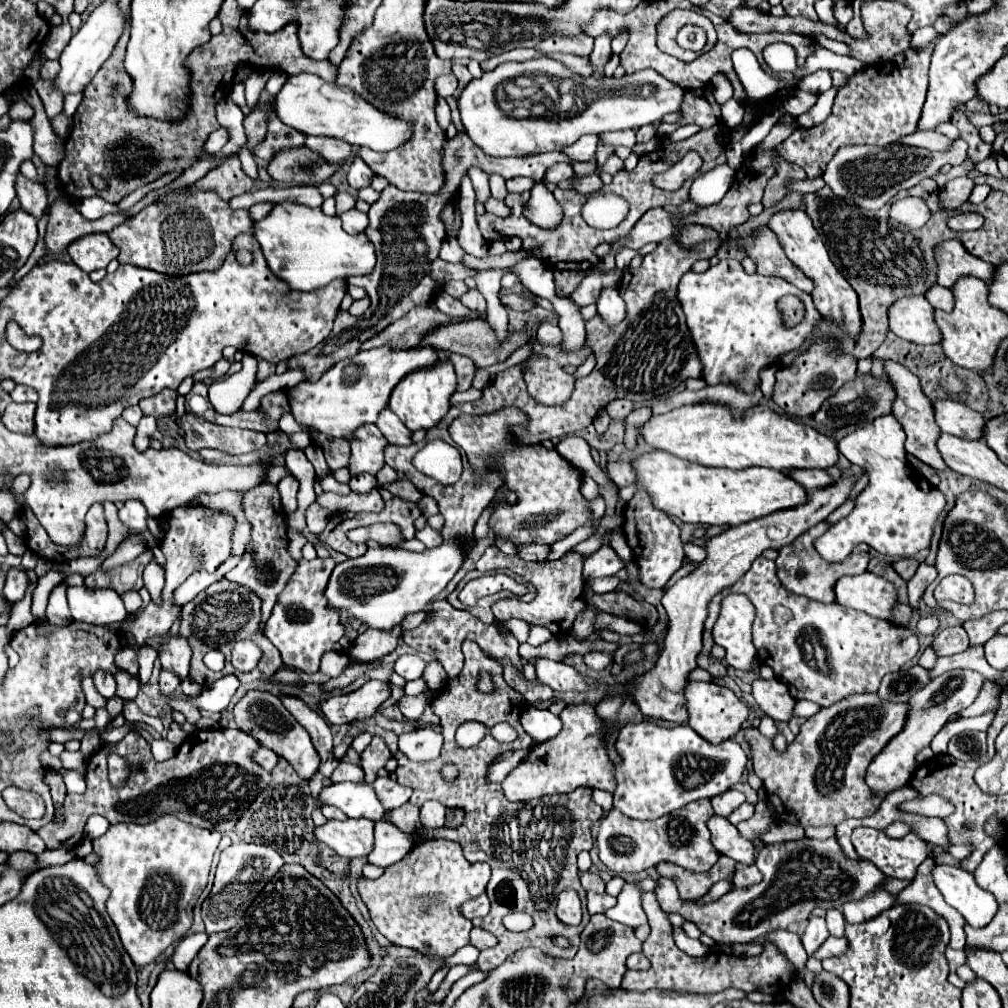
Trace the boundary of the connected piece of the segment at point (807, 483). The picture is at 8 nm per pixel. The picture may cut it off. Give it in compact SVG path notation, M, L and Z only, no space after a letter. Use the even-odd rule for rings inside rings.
M791 469L791 471L789 471L789 477L793 477L797 483L801 483L807 491L809 491L809 489L827 487L829 483L833 483L833 479L831 479L823 469L813 469L813 471Z

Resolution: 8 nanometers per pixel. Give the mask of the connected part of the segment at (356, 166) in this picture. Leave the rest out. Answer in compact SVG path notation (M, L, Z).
M355 157L349 167L349 175L347 175L349 185L353 189L367 187L371 183L371 177L373 177L373 171L369 171L369 167L365 167L365 161L361 157Z

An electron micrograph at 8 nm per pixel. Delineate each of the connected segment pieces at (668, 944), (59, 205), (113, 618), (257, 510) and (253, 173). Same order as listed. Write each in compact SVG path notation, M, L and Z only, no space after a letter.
M643 893L643 909L649 917L649 927L651 935L642 945L642 952L645 953L651 963L649 971L627 971L623 977L621 987L623 989L633 989L633 991L647 991L647 989L673 989L673 991L689 991L689 993L719 993L727 987L735 989L747 989L747 991L761 991L761 993L771 993L775 995L781 987L787 989L787 985L793 979L793 967L785 963L785 957L779 955L775 947L765 947L765 951L759 957L737 957L737 955L721 955L721 953L707 953L705 959L689 957L681 949L677 949L673 941L673 925L669 921L669 913L665 913L657 901L655 893Z
M57 197L49 207L49 221L45 231L45 249L49 253L61 253L75 239L89 233L111 233L119 223L127 221L125 213L109 213L95 221L85 219L71 203Z
M85 585L69 587L67 601L73 621L89 625L109 625L127 617L125 605L119 593L113 589L89 589Z
M263 482L251 490L244 491L243 505L245 505L245 515L247 515L249 523L253 525L251 545L247 545L247 549L253 547L253 553L245 555L241 559L241 563L225 575L225 579L247 587L249 591L253 591L261 599L261 623L259 623L259 629L263 633L265 621L271 615L271 609L273 609L273 605L277 601L277 595L283 591L283 587L287 585L287 581L295 573L297 561L287 551L285 513L283 513L283 507L281 507L281 497L277 486Z
M241 148L238 152L238 157L241 161L243 171L245 171L249 177L256 180L258 178L258 168L253 155L247 148Z

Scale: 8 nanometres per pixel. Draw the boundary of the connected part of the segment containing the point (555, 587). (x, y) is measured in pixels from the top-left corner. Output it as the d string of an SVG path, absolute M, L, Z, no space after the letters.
M491 545L485 549L485 553L481 557L481 573L489 573L489 571L497 571L497 569L513 569L513 573L517 573L523 581L531 583L537 589L535 599L529 603L523 603L519 599L499 599L497 603L493 603L493 615L497 621L507 621L511 617L517 617L527 623L547 627L553 635L563 635L567 629L571 629L575 617L585 609L583 557L577 551L567 551L557 561L531 563L531 561L523 561L519 557L507 557L495 545Z

